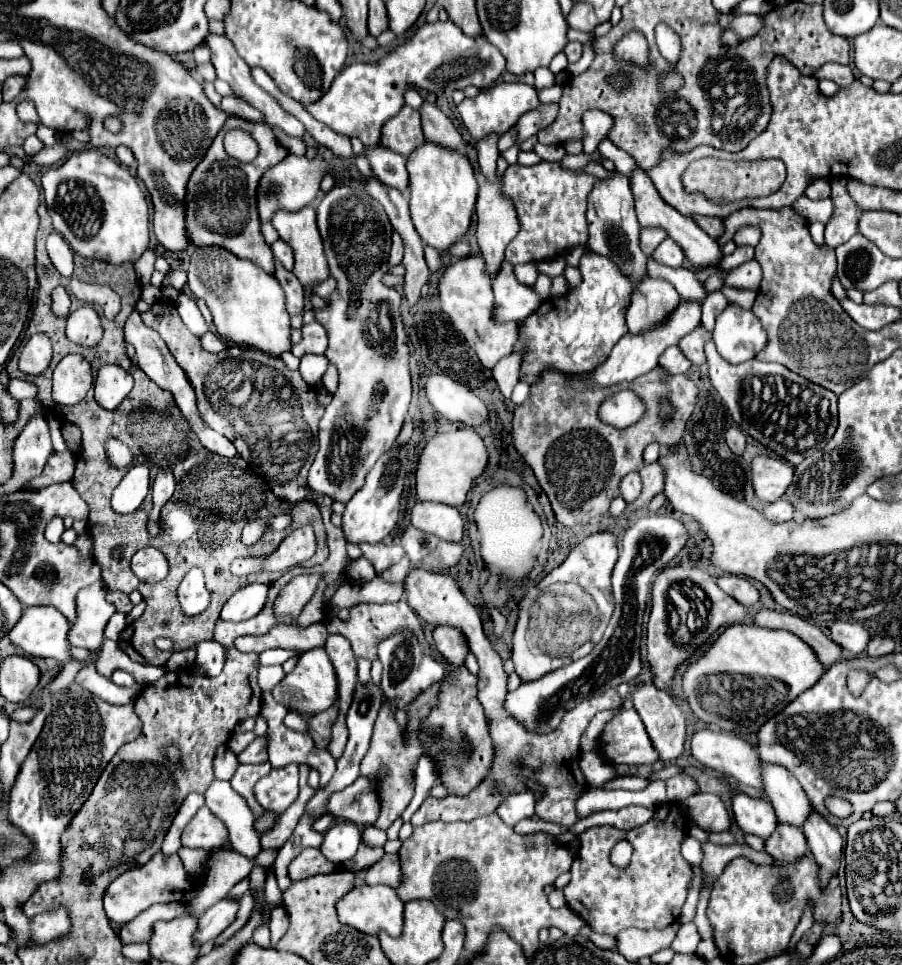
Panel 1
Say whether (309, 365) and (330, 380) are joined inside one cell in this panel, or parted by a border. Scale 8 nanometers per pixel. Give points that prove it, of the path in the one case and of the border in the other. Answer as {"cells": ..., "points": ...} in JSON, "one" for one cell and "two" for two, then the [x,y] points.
{"cells":"two","points":[[321,387],[322,377],[324,376],[324,373],[327,371],[329,364]]}

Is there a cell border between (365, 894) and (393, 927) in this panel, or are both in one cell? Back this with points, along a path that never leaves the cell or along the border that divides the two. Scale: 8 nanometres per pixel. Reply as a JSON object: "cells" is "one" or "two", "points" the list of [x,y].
{"cells":"one","points":[[377,911]]}

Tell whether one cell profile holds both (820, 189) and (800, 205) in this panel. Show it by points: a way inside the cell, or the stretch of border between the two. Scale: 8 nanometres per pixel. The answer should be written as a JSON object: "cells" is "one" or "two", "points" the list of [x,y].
{"cells":"two","points":[[804,194],[806,195],[806,197],[808,197],[808,199],[813,200],[831,198]]}

